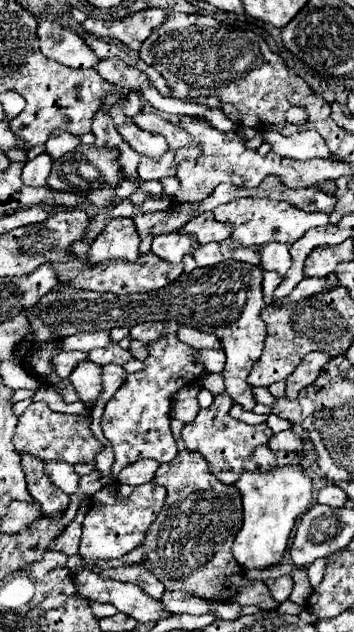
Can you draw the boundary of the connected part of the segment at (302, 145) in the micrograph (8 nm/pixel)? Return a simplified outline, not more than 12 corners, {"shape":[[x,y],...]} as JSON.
{"shape":[[316,131],[284,137],[264,133],[278,155],[302,161],[314,157],[335,160]]}

